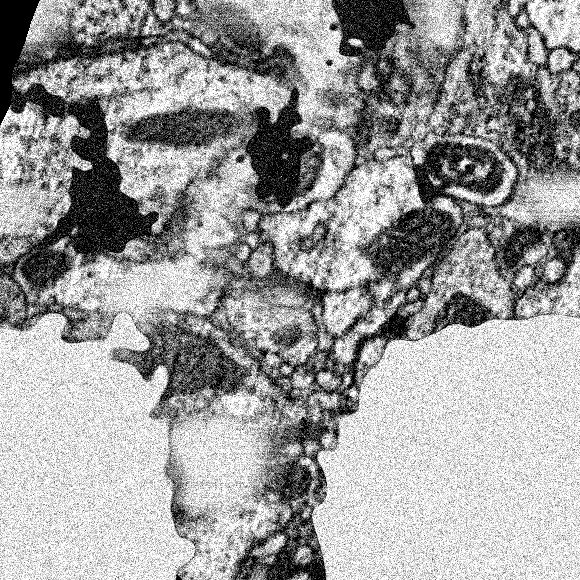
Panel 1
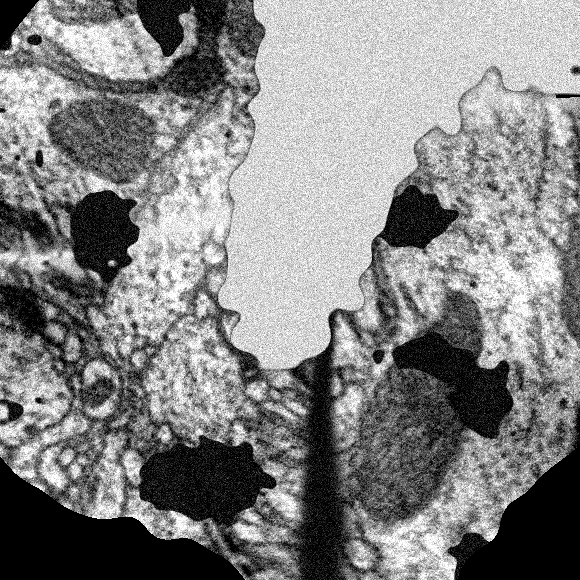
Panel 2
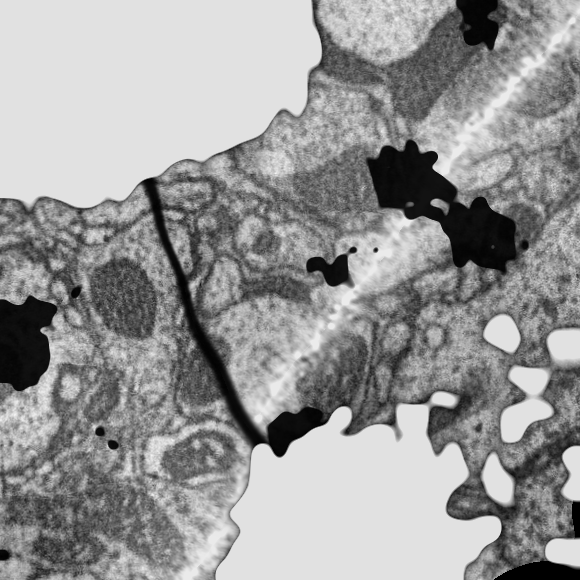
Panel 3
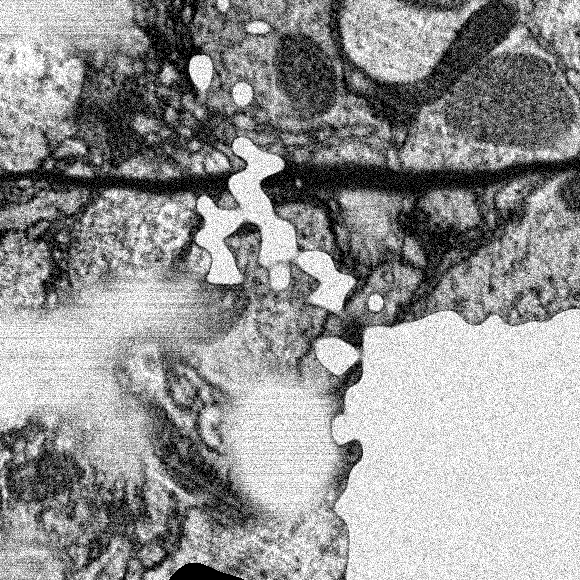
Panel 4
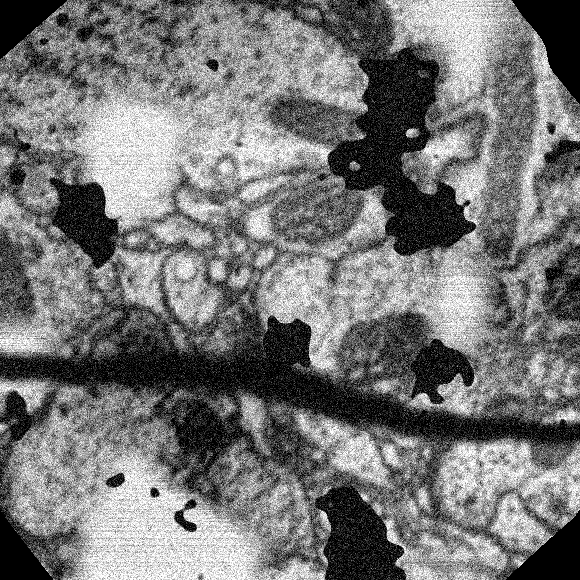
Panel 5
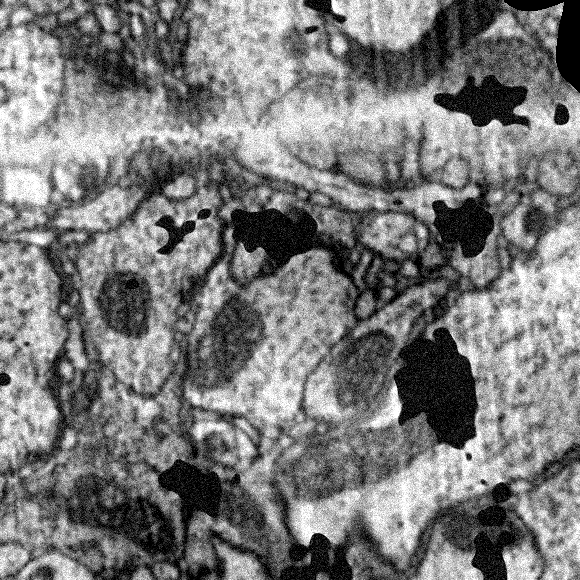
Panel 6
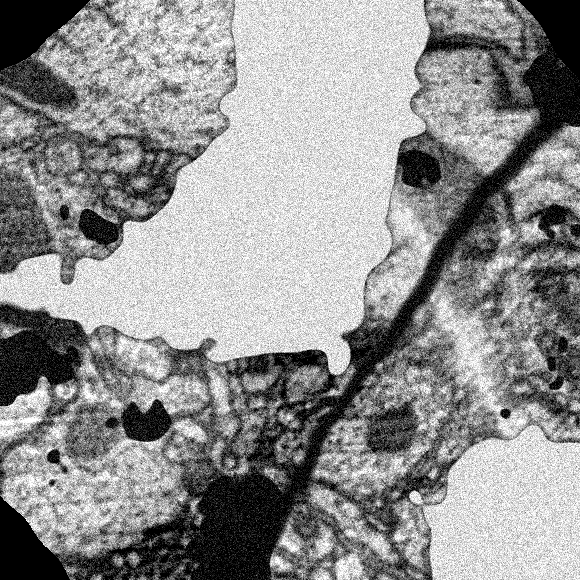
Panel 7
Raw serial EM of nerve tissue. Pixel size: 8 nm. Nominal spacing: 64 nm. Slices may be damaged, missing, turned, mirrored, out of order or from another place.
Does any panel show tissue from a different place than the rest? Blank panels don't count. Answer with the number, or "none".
none

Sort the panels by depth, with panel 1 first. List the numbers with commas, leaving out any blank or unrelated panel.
1, 3, 5, 6, 7, 4, 2

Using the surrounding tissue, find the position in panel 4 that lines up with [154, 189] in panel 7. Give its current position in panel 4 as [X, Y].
[466, 206]

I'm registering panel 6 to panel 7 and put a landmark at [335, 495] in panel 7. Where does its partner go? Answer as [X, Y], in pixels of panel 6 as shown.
[102, 220]

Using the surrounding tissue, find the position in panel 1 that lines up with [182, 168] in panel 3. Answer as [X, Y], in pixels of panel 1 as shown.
[328, 440]

